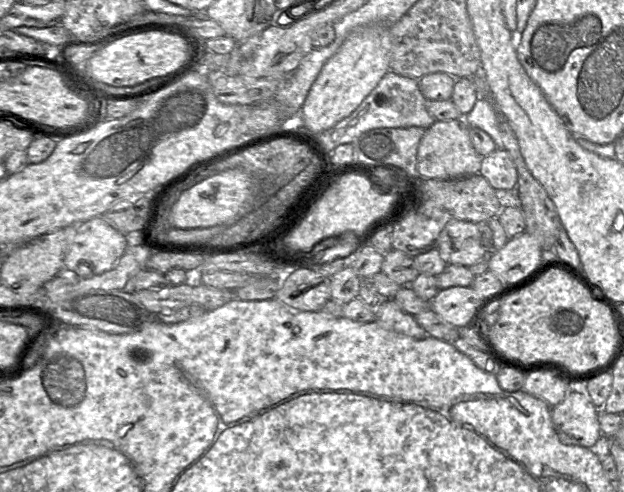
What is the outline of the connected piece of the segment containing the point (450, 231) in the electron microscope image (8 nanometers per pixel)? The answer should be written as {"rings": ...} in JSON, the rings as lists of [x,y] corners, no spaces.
{"rings":[[[465,220],[449,221],[439,234],[437,250],[447,264],[469,267],[488,256],[479,225]]]}

